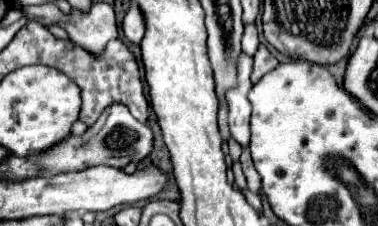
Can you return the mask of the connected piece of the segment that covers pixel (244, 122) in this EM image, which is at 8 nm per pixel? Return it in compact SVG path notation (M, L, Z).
M240 52L238 62L236 62L236 84L226 92L226 100L228 100L228 126L230 126L230 134L234 140L238 140L242 146L248 146L250 140L250 100L248 100L248 92L252 88L250 82L250 72L252 72L252 58L244 52Z

